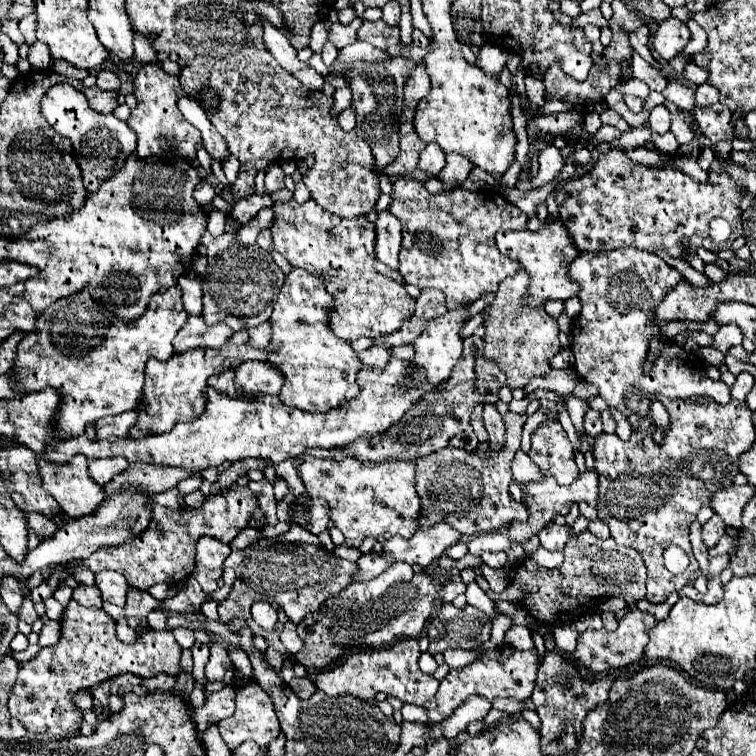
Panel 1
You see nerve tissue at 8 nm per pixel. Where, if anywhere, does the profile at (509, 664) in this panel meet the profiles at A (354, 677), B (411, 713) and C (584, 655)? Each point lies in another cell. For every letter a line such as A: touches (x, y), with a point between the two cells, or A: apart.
A: touches (435, 697)
B: touches (428, 717)
C: apart

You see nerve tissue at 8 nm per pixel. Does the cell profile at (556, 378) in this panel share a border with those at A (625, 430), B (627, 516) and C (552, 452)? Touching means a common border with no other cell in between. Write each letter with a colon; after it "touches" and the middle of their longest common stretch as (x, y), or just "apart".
A: apart
B: apart
C: apart

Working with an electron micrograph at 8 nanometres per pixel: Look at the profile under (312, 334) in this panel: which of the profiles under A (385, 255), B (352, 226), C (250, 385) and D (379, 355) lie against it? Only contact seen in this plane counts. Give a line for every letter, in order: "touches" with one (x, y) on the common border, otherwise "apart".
A: apart
B: touches (331, 303)
C: touches (280, 371)
D: touches (360, 359)

